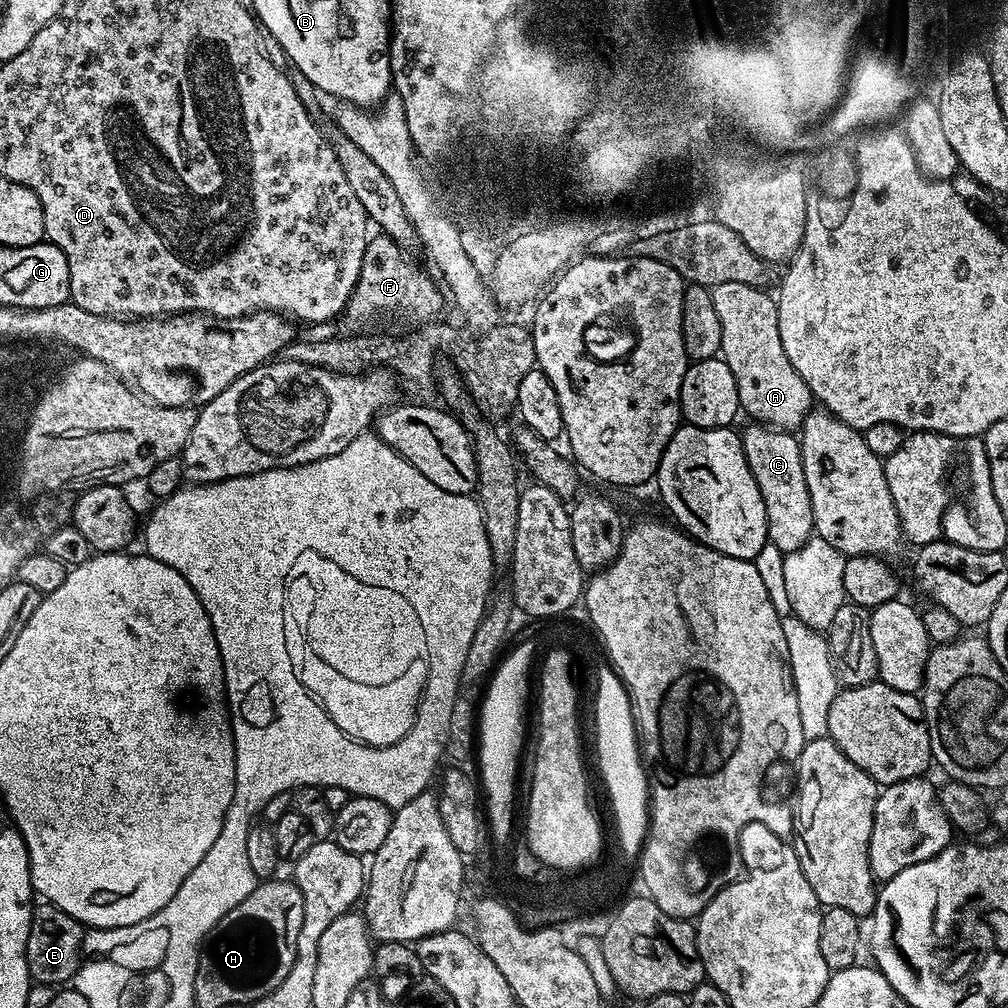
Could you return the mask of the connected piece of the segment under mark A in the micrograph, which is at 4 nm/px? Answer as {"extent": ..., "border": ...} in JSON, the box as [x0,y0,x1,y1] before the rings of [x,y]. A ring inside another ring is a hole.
{"extent":[710,282,814,429],"border":[[[724,282],[712,286],[710,291],[718,326],[722,326],[719,355],[726,366],[730,366],[730,374],[734,374],[741,409],[749,412],[753,421],[770,424],[773,428],[799,429],[814,408],[814,397],[798,370],[790,366],[790,358],[786,358],[778,330],[776,300],[768,297],[764,288],[742,282]]]}

